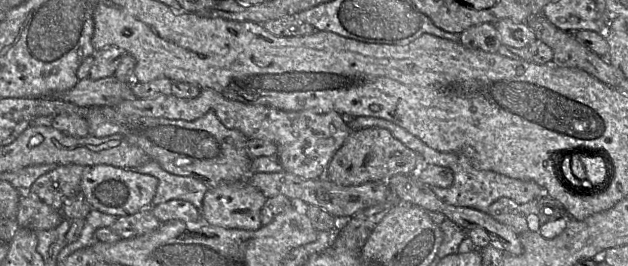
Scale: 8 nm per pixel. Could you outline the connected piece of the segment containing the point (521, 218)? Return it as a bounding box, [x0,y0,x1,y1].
[487,193,572,235]

